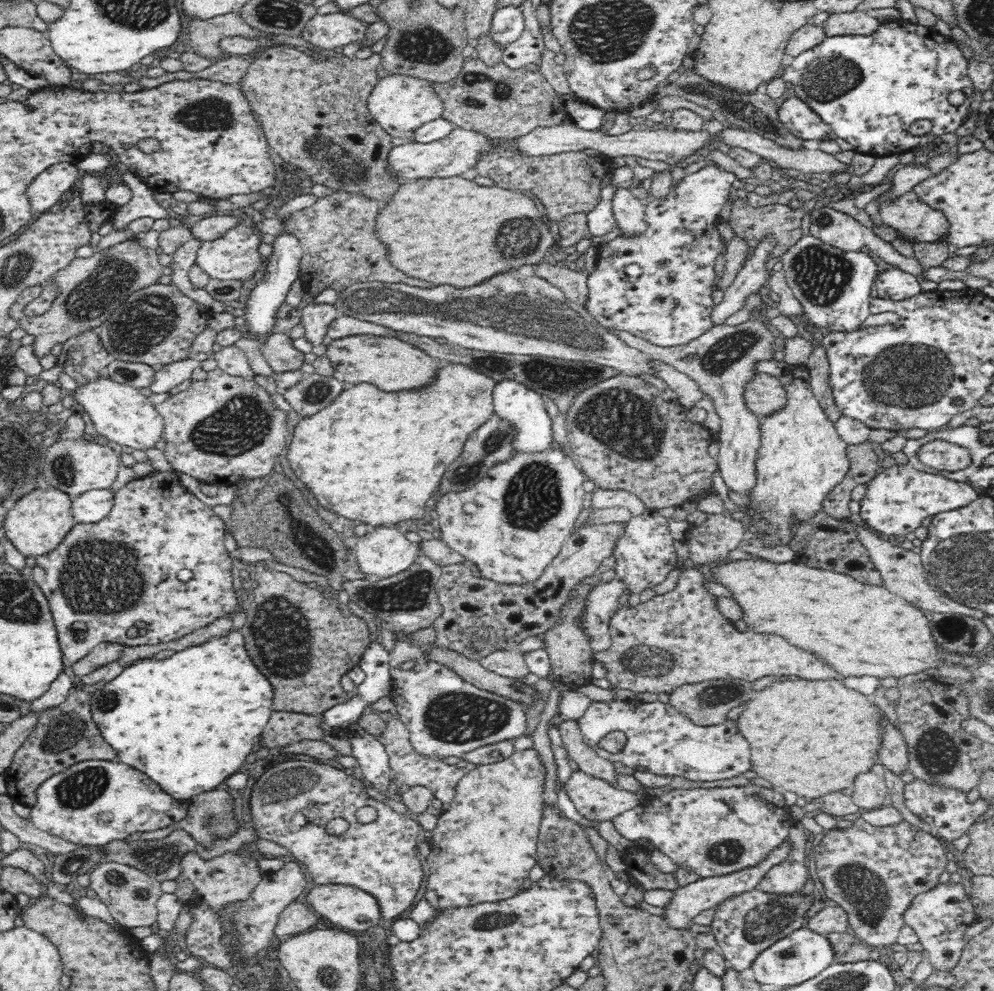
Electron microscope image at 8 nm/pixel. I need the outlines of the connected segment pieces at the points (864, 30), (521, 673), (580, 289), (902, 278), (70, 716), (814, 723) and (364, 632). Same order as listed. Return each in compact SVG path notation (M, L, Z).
M853 10L852 12L831 13L823 23L826 36L856 36L874 34L880 28L880 20L868 11Z
M519 649L492 652L486 658L482 658L480 664L484 668L508 678L522 678L530 672L526 659Z
M540 262L534 268L534 274L544 278L558 290L562 290L567 298L567 303L584 304L588 292L587 275L584 271Z
M897 267L878 274L875 289L878 298L896 300L896 302L912 298L922 292L918 278Z
M81 689L69 694L61 704L44 710L36 722L36 730L15 752L12 764L3 775L7 784L6 797L14 803L34 806L36 789L52 775L58 774L77 762L100 759L117 762L116 751L102 738L97 724L91 717L90 694Z
M784 680L774 682L755 694L756 698L748 702L746 712L740 716L740 730L752 746L754 772L758 772L774 786L782 786L790 792L796 792L798 796L813 799L829 792L853 788L856 776L875 766L874 760L883 745L885 714L870 695L850 690L838 680Z
M268 562L254 564L253 598L246 604L246 623L241 629L246 649L254 666L268 678L272 686L273 710L298 714L321 715L324 710L359 697L359 692L346 692L342 676L358 666L370 644L370 628L362 618L355 616L348 605L336 598L325 598L321 589L308 588L296 582L290 574L272 570Z

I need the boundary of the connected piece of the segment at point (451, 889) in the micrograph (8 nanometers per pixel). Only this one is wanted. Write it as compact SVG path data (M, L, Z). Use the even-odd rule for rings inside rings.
M531 748L526 750L518 750L502 760L494 764L477 765L464 778L458 782L458 792L456 798L449 804L449 808L445 811L437 812L436 828L432 831L434 834L431 841L431 852L427 856L427 866L429 866L430 874L426 882L426 892L424 898L426 902L436 910L437 914L446 913L451 909L466 909L467 907L479 906L483 903L499 902L508 898L516 897L522 889L522 884L530 878L530 870L538 864L537 849L539 846L540 819L542 818L543 809L543 784L544 769L541 760L538 758L537 752Z

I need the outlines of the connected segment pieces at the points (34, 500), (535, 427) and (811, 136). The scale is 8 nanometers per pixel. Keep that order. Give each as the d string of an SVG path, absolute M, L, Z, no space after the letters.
M56 487L34 488L28 494L18 497L12 509L7 512L3 524L6 538L26 558L52 552L76 524L72 514L72 502L68 493Z
M503 378L495 381L493 397L496 413L516 425L516 431L518 431L516 442L514 442L516 450L541 451L554 443L551 428L552 421L546 411L539 391L512 378Z
M793 96L778 108L779 120L791 134L802 142L807 140L836 140L837 137L829 124L821 121L806 102Z

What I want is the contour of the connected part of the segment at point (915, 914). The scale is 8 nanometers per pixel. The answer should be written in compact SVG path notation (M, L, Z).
M940 882L928 892L920 893L903 919L906 925L914 929L918 935L922 949L928 952L927 960L938 972L951 972L958 966L960 958L967 945L968 935L966 930L978 921L978 913L970 901L971 895L966 892L966 886L960 882Z

